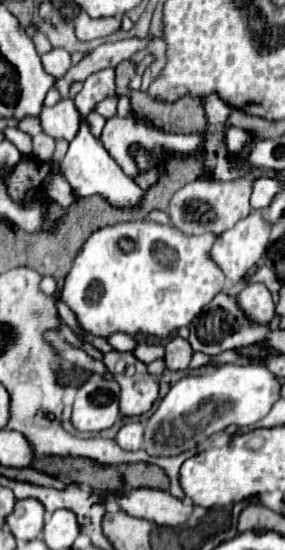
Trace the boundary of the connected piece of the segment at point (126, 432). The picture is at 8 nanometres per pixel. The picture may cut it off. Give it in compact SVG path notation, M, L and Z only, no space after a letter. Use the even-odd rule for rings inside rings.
M129 422L119 430L115 440L123 450L139 450L143 446L143 430L143 422Z

